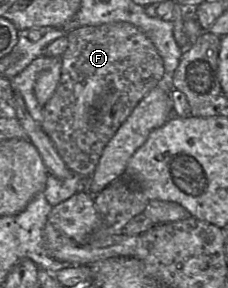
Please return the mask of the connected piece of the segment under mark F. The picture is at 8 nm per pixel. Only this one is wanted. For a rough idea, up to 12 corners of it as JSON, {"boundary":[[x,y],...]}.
{"boundary":[[126,22],[67,34],[42,130],[88,180],[165,82]]}

